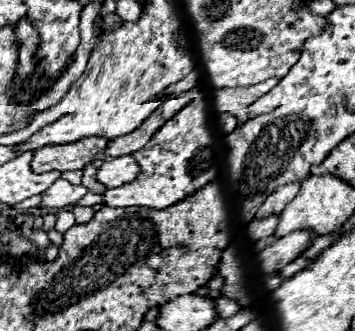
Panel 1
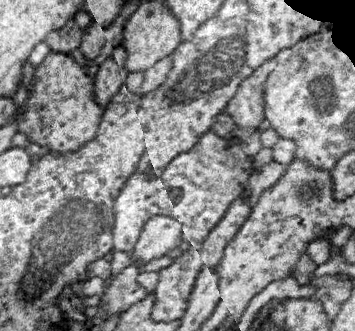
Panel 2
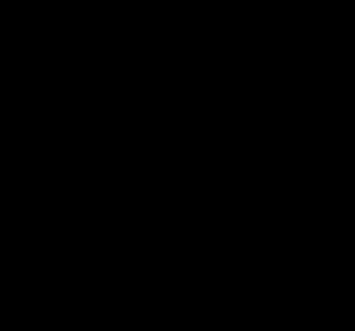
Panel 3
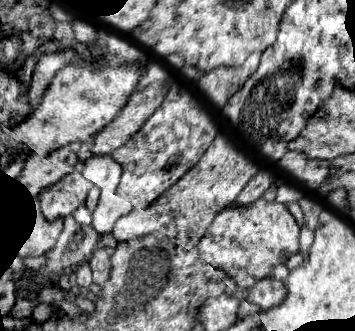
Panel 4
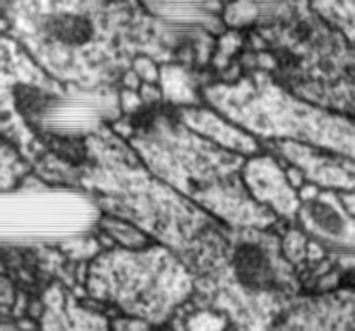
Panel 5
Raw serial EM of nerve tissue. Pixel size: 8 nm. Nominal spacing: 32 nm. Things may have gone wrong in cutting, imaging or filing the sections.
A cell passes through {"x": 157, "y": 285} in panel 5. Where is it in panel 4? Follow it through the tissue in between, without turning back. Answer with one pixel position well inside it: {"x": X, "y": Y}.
{"x": 244, "y": 242}

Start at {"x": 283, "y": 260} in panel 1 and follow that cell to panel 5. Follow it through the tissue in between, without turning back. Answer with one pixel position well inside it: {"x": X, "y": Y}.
{"x": 76, "y": 247}

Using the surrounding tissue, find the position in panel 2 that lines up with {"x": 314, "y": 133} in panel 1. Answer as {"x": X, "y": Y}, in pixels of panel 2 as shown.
{"x": 225, "y": 36}

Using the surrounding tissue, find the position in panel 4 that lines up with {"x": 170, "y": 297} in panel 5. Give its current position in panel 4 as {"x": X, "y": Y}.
{"x": 224, "y": 263}

